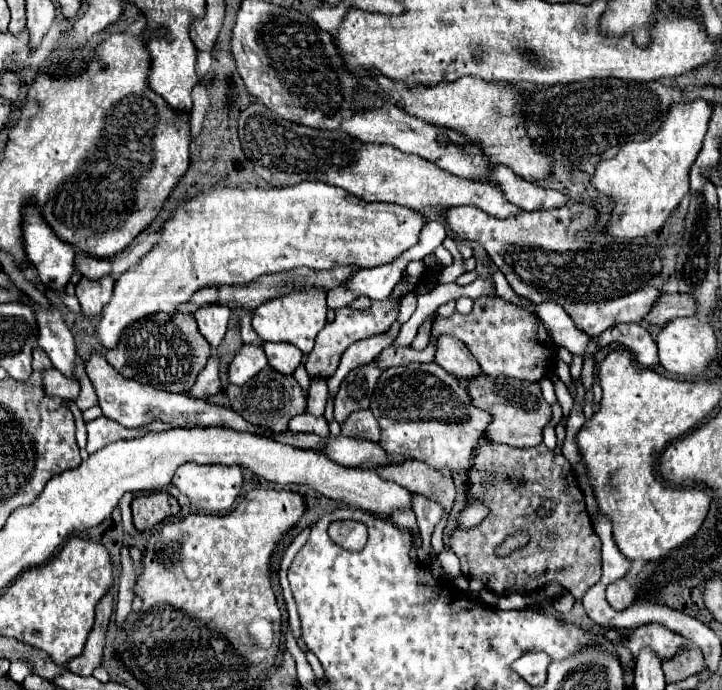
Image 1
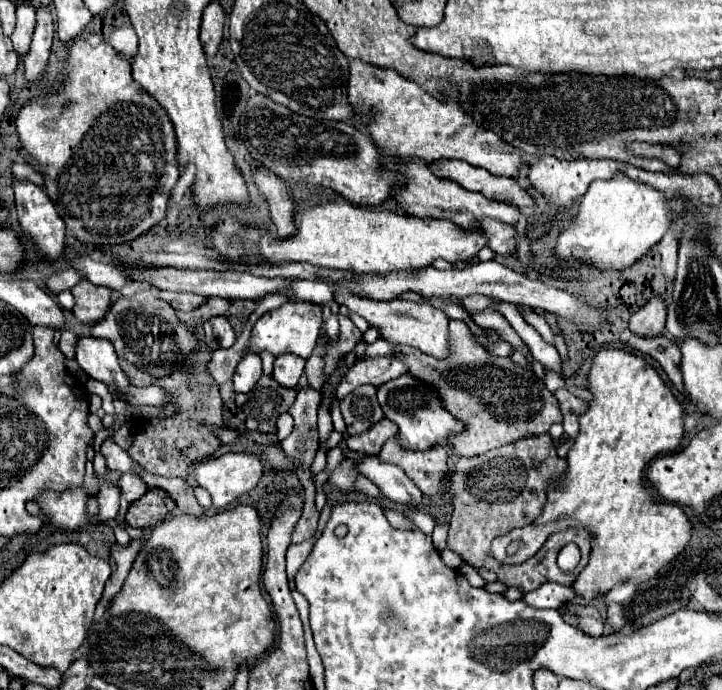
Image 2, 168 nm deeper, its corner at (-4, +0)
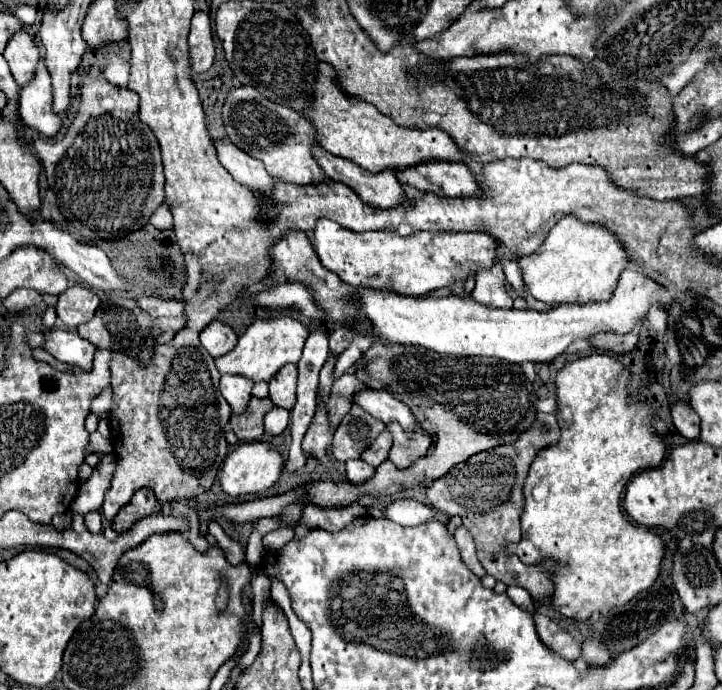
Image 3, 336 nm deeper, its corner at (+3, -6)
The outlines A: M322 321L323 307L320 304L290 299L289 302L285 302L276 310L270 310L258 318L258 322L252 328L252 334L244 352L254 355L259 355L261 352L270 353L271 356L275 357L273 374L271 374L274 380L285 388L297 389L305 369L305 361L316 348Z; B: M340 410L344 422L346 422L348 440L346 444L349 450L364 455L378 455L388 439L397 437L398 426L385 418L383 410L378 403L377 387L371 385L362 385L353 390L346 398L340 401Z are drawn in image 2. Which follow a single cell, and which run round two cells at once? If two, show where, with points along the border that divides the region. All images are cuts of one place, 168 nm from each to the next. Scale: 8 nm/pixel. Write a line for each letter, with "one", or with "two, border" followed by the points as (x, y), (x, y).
A: two, border (275, 357), (287, 352), (293, 353), (305, 360)
B: two, border (384, 418), (375, 422), (366, 431), (350, 436)

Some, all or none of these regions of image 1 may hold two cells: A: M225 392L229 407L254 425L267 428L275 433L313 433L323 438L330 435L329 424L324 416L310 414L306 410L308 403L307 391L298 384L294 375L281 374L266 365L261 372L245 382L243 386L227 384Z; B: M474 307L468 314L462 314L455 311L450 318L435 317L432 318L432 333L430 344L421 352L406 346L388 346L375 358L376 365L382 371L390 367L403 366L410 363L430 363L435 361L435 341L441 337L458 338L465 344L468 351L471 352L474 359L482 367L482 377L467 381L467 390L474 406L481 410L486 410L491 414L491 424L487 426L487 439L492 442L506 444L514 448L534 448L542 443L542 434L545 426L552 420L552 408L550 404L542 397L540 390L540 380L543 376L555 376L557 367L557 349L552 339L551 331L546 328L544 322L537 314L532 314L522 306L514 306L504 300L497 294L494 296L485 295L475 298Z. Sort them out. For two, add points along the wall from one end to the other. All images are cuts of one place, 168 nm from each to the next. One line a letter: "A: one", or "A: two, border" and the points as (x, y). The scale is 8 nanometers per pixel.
A: two, border (306, 411), (295, 415), (288, 422), (288, 430)
B: two, border (484, 374), (492, 377), (503, 375), (538, 382)

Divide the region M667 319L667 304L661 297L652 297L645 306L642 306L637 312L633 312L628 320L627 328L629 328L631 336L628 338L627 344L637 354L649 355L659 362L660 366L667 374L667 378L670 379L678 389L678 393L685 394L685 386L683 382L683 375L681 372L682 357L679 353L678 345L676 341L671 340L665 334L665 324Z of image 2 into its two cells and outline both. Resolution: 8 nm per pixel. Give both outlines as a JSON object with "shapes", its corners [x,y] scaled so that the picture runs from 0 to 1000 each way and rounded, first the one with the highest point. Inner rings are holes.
{"shapes":[[[[903,430],[893,443],[877,452],[868,475],[881,487],[903,490],[921,484],[924,441],[916,430]]],[[[874,484],[868,499],[874,503],[874,507],[878,507],[882,513],[896,513],[913,525],[913,529],[922,539],[924,548],[928,549],[932,559],[939,564],[939,570],[949,571],[942,529],[945,517],[936,494],[929,493],[922,484],[904,487],[903,490]]]]}

